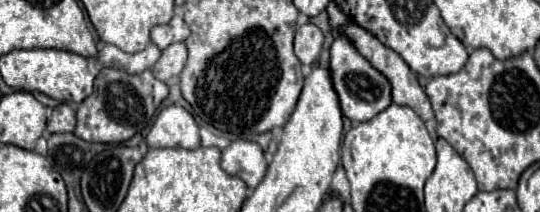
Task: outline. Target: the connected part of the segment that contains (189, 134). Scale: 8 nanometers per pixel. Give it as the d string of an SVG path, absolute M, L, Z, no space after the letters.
M165 106L147 134L147 144L151 148L185 146L193 150L199 146L199 126L183 106Z

